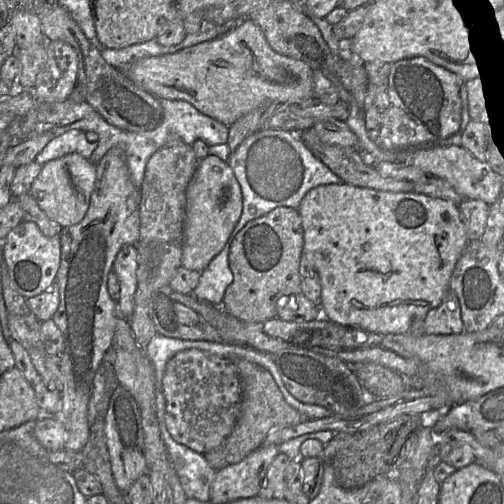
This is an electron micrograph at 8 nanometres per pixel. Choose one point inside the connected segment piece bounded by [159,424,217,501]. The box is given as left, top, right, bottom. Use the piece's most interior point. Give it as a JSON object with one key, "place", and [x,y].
{"place":[196,475]}

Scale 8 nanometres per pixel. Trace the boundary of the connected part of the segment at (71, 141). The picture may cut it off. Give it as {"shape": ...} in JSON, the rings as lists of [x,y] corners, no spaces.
{"shape":[[[70,130],[54,137],[36,156],[35,162],[44,165],[70,153],[77,153],[89,160],[97,146],[98,143],[91,143],[86,139],[85,132]]]}

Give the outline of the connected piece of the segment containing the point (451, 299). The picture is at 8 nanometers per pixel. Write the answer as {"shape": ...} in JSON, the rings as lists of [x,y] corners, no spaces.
{"shape":[[[450,290],[441,304],[430,310],[423,321],[424,334],[427,335],[461,334],[464,331],[459,300]]]}

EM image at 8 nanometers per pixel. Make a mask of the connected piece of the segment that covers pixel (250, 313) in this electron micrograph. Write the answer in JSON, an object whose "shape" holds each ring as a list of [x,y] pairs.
{"shape":[[[277,207],[248,222],[230,245],[228,263],[233,281],[225,290],[222,309],[249,323],[263,323],[277,317],[281,303],[288,296],[301,292],[299,267],[303,245],[302,220],[297,209]]]}

